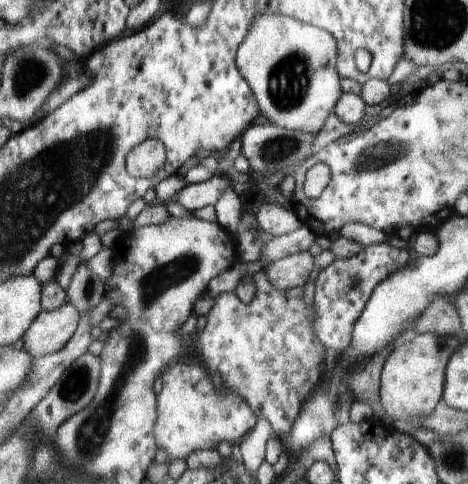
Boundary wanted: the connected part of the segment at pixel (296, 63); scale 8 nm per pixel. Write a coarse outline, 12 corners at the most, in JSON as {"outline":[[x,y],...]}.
{"outline":[[257,16],[236,67],[264,122],[321,132],[336,40]]}

